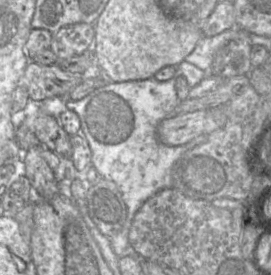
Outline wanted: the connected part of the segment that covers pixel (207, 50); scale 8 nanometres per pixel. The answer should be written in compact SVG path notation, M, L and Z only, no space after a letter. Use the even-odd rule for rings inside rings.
M237 26L212 37L202 36L185 60L204 72L209 71L216 53L229 41L238 38Z

